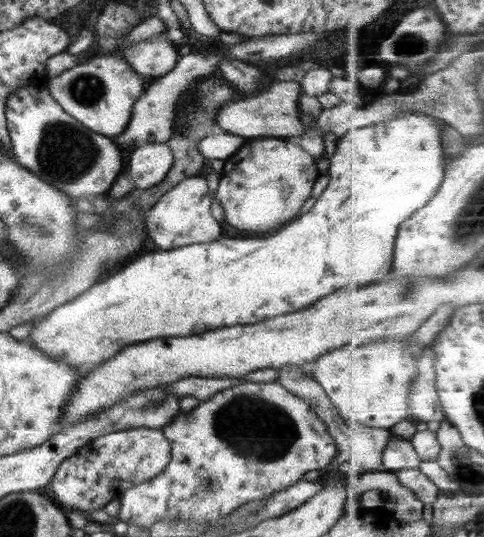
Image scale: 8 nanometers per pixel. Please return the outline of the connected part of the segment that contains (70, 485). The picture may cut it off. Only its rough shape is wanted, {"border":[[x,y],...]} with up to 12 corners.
{"border":[[161,430],[99,436],[61,461],[49,488],[85,515],[171,460]]}

